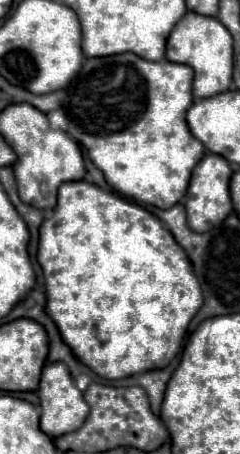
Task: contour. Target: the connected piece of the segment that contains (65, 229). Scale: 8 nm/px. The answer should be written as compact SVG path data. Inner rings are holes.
M87 181L61 185L53 217L45 219L39 229L37 261L45 275L47 313L57 323L63 341L89 369L107 379L167 365L177 355L189 321L203 305L191 261L163 221L141 205Z

